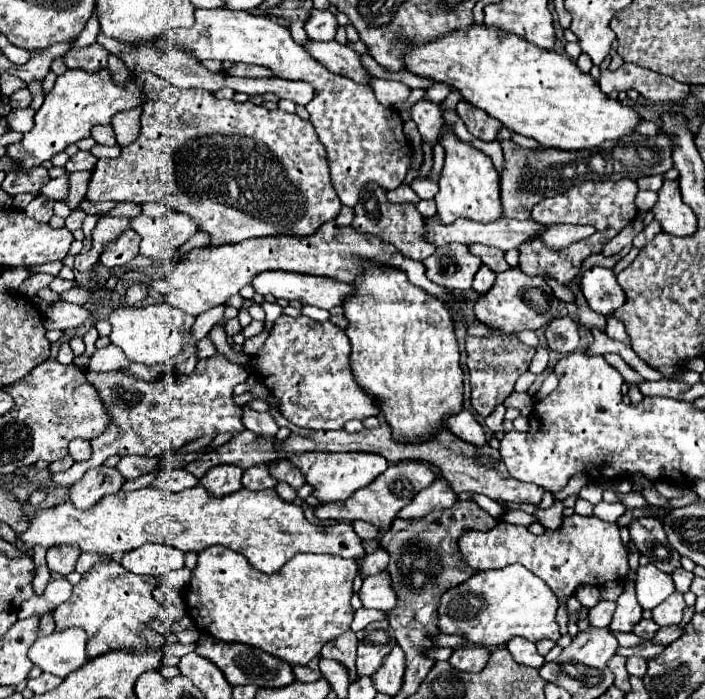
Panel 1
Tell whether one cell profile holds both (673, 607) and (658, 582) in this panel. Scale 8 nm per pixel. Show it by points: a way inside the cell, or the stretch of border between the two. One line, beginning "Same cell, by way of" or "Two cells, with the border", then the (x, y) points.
Two cells, with the border (652, 610), (676, 590)

